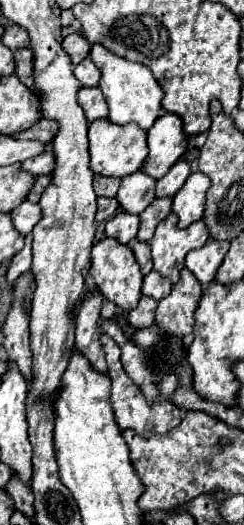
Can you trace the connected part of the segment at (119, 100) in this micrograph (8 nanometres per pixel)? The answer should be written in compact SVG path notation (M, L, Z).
M94 44L90 50L90 60L100 68L102 78L98 88L102 90L106 102L108 102L108 118L114 124L138 124L142 130L148 130L154 120L160 116L160 100L164 96L160 84L156 82L156 78L152 76L152 72L144 66L144 64L136 64L130 62L126 58L120 58L116 54L112 54L110 50L106 50L100 44Z

